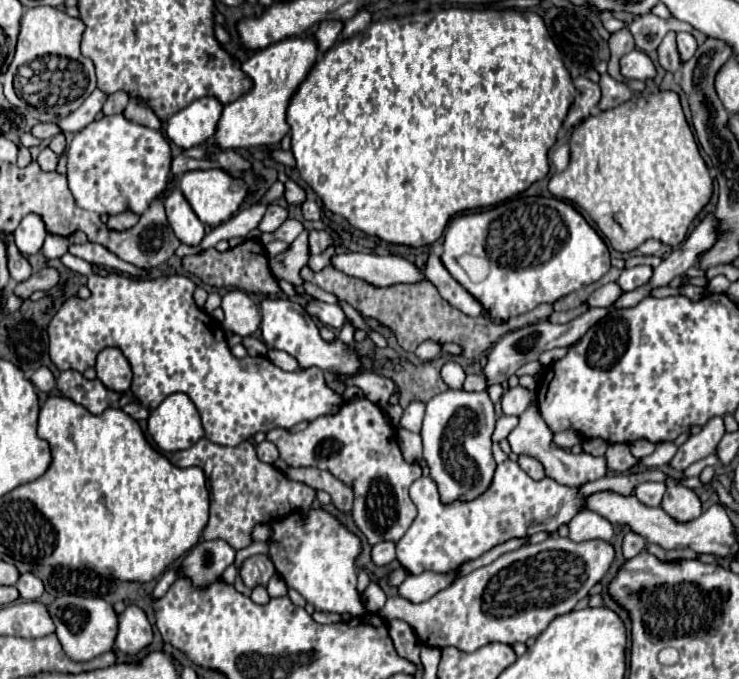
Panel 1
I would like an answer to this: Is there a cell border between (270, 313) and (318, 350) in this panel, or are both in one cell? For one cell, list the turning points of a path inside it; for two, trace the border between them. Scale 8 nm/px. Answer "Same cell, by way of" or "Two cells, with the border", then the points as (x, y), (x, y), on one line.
Same cell, by way of (268, 319), (273, 325)

